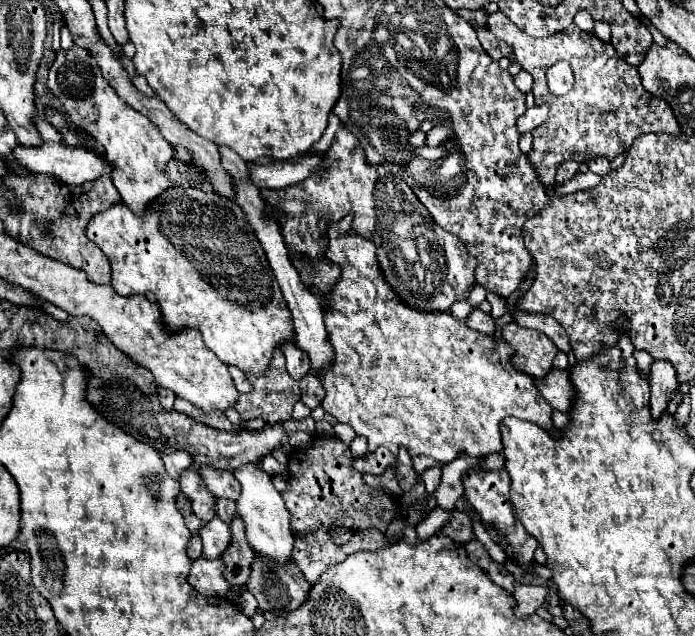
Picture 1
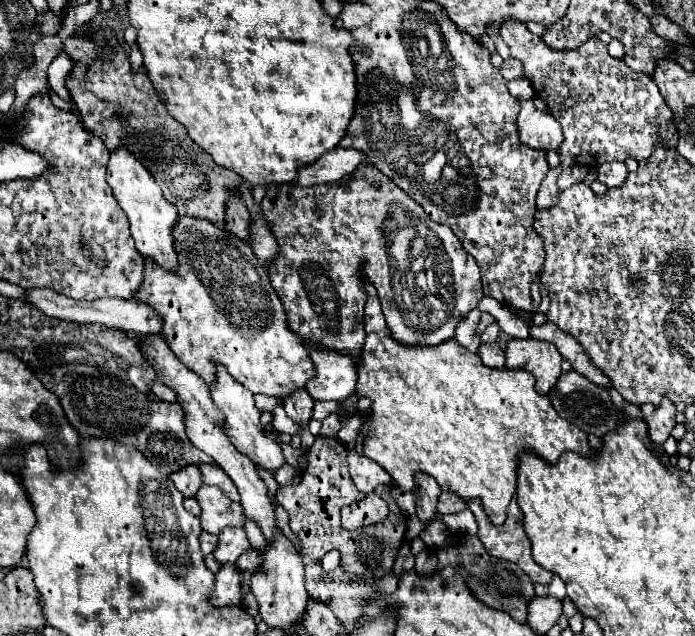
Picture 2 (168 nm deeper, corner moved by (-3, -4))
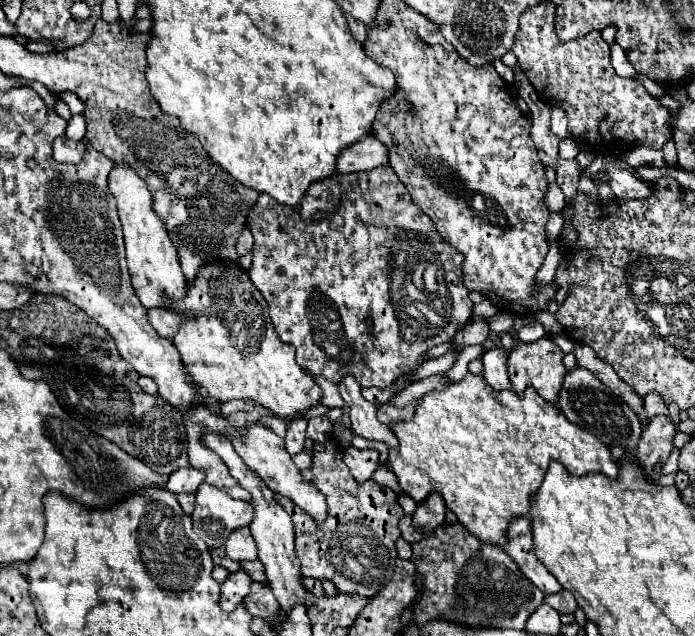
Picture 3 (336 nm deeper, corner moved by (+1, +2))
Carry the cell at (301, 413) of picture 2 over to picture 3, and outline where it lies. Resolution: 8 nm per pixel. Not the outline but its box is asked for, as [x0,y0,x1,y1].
[286,418,306,454]

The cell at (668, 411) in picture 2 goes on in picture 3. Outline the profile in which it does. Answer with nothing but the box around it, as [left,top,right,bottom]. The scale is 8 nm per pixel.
[638,416,676,480]

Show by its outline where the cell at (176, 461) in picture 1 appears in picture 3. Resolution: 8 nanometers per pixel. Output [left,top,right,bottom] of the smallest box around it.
[166,468,204,494]

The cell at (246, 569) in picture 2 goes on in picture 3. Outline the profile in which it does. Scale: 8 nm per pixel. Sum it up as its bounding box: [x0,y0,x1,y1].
[240,560,266,582]

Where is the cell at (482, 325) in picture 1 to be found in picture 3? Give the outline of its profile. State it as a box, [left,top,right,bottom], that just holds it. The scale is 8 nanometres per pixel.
[482,348,510,390]

